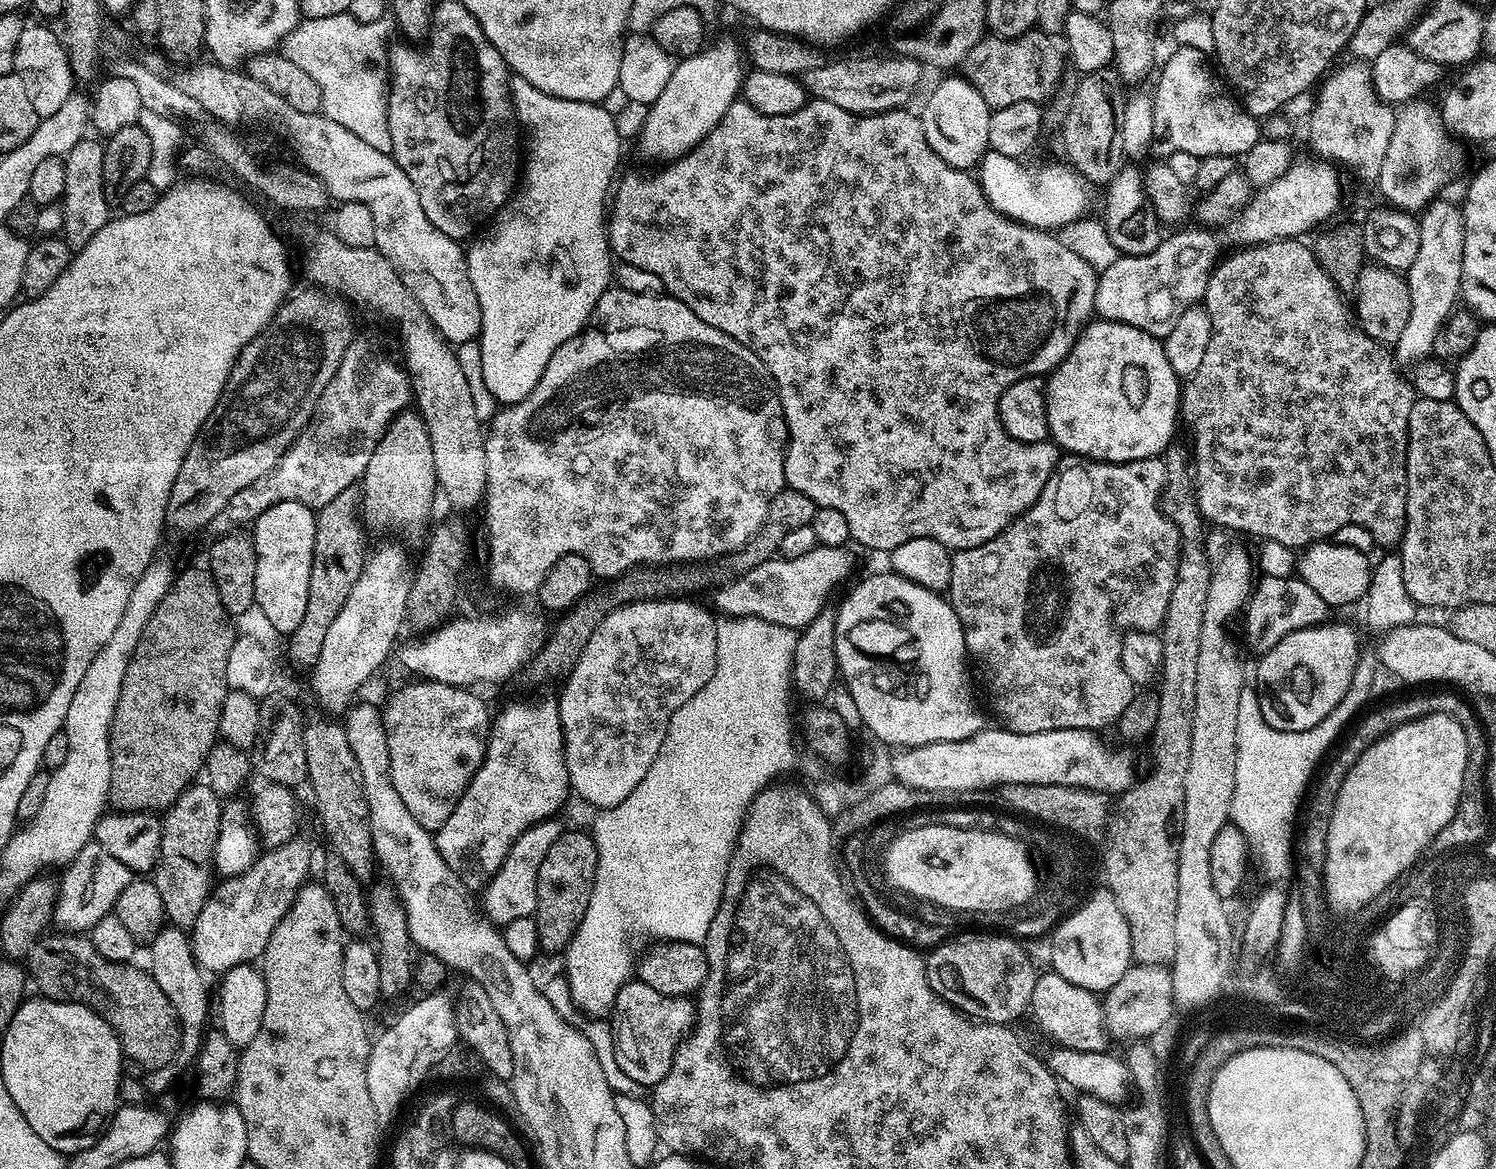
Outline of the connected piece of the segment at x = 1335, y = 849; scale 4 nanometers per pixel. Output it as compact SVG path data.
M1430 713L1406 721L1360 755L1338 790L1336 805L1328 823L1324 860L1326 868L1328 864L1326 883L1334 894L1342 894L1348 904L1357 904L1358 898L1367 898L1382 884L1388 884L1388 880L1392 880L1390 876L1400 872L1400 864L1408 864L1412 856L1429 849L1431 841L1458 809L1467 758L1466 734L1459 722L1446 713Z

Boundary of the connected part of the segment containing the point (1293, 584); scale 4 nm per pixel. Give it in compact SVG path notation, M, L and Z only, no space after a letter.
M1295 575L1286 578L1263 579L1253 587L1248 597L1244 614L1244 636L1248 639L1250 647L1256 654L1269 652L1282 638L1289 636L1291 632L1297 632L1303 628L1315 628L1316 625L1325 623L1329 619L1330 605L1323 600L1306 582Z

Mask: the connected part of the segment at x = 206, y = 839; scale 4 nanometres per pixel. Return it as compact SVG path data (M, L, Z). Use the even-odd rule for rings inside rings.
M193 782L163 813L160 860L154 869L154 879L158 894L162 894L162 906L169 925L191 930L198 922L198 914L202 914L202 906L206 906L214 891L213 860L221 809L221 797L207 782Z

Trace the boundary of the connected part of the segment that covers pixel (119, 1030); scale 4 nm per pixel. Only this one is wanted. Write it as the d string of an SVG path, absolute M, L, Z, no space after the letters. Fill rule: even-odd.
M56 930L56 933L53 936L48 936L49 934L41 935L40 941L35 944L30 950L30 954L26 957L26 972L30 977L31 983L32 980L41 988L43 995L50 1000L70 1000L74 1004L84 1004L87 1008L93 1008L99 1016L104 1016L106 1022L110 1022L110 1026L116 1032L116 1037L120 1039L120 1047L127 1059L132 1060L136 1064L141 1064L141 1069L149 1070L154 1068L160 1068L166 1066L167 1063L170 1063L177 1052L177 1048L180 1044L180 1024L179 1020L176 1017L175 1010L170 1004L169 998L163 994L162 990L159 989L157 982L155 982L152 977L152 973L148 970L145 970L143 967L135 968L137 965L135 963L129 962L127 964L115 964L110 962L106 958L102 958L102 954L98 954L98 950L94 950L91 939L87 935L77 934L71 930Z

